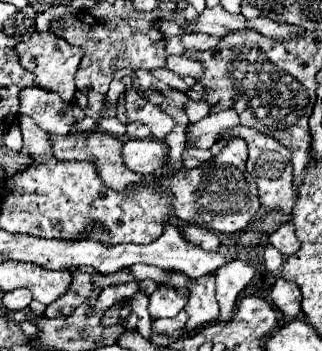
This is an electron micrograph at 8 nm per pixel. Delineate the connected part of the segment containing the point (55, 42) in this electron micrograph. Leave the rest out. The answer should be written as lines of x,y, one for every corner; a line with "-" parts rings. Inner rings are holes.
46,31
46,33
32,33
32,37
26,43
18,43
16,45
16,53
20,57
20,63
28,71
32,71
36,75
36,85
38,87
44,87
44,89
60,93
60,97
66,103
74,101
74,93
76,93
74,75
76,75
80,59
82,59
80,47
74,47
74,45
66,43
64,39
60,39
58,35

